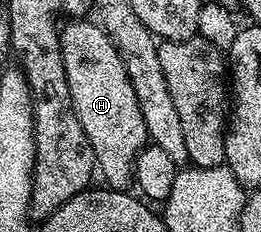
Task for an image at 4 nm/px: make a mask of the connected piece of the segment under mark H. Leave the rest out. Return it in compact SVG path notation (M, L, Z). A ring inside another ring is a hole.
M87 19L68 20L71 22L64 24L59 34L73 111L85 135L89 135L97 173L107 180L106 188L126 190L133 181L135 157L149 141L145 119L117 47L100 24L83 20Z

